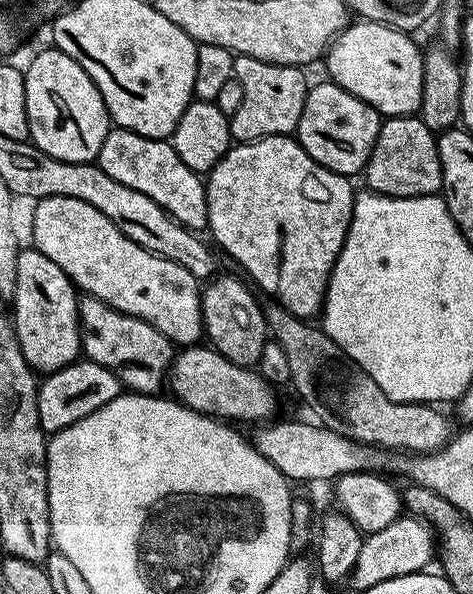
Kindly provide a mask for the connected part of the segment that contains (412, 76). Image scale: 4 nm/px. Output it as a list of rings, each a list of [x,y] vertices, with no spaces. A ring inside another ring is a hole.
[[[362,19],[348,24],[347,28],[330,42],[325,54],[327,61],[326,76],[340,85],[345,91],[357,95],[357,99],[373,107],[384,118],[410,117],[418,114],[422,97],[422,61],[423,54],[420,47],[410,41],[408,34],[401,29],[394,29],[391,25],[383,25],[379,21],[364,21]]]

